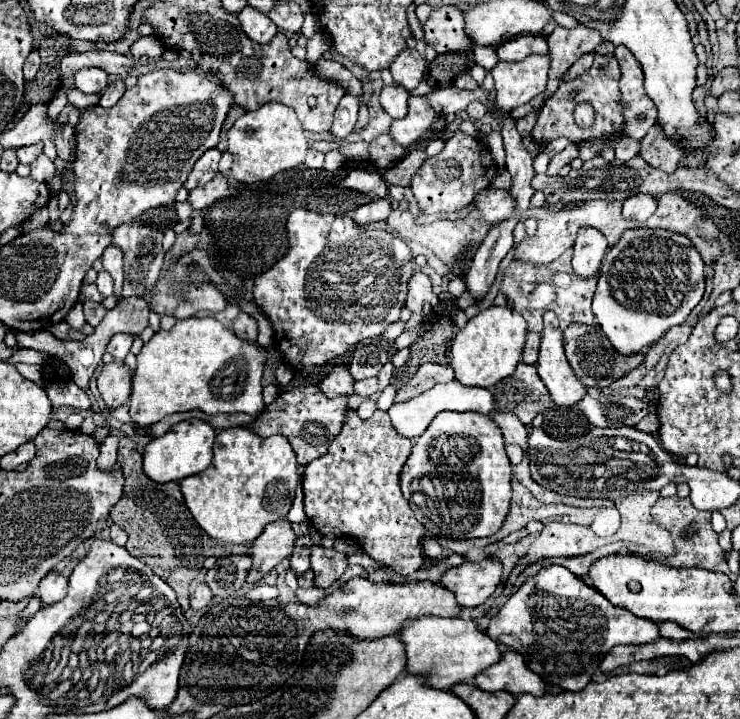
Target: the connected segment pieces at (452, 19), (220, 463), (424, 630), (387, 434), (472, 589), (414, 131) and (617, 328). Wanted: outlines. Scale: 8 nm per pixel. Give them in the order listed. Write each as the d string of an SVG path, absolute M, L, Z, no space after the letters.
M459 7L433 9L431 17L423 25L425 43L431 43L437 53L469 51L475 43L465 31L465 17Z
M229 427L217 433L217 459L201 473L185 477L181 483L187 509L195 517L197 525L219 543L249 543L261 535L267 523L273 523L287 515L295 489L299 485L299 463L293 455L289 441L283 435L261 437L245 427Z
M425 615L417 621L405 623L401 629L401 637L407 647L407 671L429 675L429 683L437 689L449 691L457 683L473 683L473 679L489 665L497 663L503 655L501 643L489 639L485 631L481 631L471 619L445 619Z
M355 409L345 411L341 433L329 451L307 463L301 485L309 523L321 533L355 541L369 557L409 575L427 563L423 553L425 527L415 519L399 489L401 467L411 453L413 441L399 435L387 411L377 409L371 419L361 419Z
M483 557L481 561L465 561L451 567L441 583L451 589L461 607L477 607L485 603L497 589L503 575L503 565L495 557Z
M409 97L409 111L403 119L395 119L389 129L389 137L393 139L395 145L401 147L411 147L433 123L435 111L425 103L423 97Z
M629 229L629 231L623 233L621 241L609 249L609 253L603 259L603 265L599 269L597 291L595 291L595 297L593 297L593 315L597 317L601 329L605 331L605 335L613 343L613 347L623 355L633 355L633 353L639 353L645 345L653 345L669 327L681 325L687 319L687 315L691 313L691 309L701 301L703 291L705 291L705 263L703 263L701 255L695 251L693 243L687 237L681 237L681 235L671 233L671 231L661 231L661 229Z

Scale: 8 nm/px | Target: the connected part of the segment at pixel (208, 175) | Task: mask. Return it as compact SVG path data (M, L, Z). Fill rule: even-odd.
M217 147L205 151L201 155L201 159L195 163L193 171L189 173L189 179L185 181L185 189L195 189L195 187L203 187L207 181L211 181L217 175L217 163L221 159L221 151Z

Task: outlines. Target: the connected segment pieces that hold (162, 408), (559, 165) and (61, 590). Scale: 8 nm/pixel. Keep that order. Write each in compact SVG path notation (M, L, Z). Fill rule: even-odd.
M215 317L179 319L173 325L173 329L157 331L151 337L151 341L147 341L139 351L137 367L133 371L129 415L131 421L139 427L149 427L167 415L189 409L201 409L209 415L243 411L257 417L265 407L261 397L261 375L263 375L263 355L261 351L257 351L257 347L251 341L239 339L233 331L223 327Z
M571 143L571 145L565 147L561 153L557 153L557 155L551 159L549 167L547 167L547 175L557 175L565 165L569 165L569 163L577 157L577 149L579 149L579 145L577 145L577 143Z
M49 573L45 579L41 579L39 589L37 589L37 597L49 605L49 603L57 603L67 595L67 579L63 575L57 573Z

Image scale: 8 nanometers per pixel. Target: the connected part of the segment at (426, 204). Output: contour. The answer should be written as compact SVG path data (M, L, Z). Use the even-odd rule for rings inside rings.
M457 131L451 139L445 141L445 151L435 155L423 163L423 167L413 175L411 191L419 201L425 213L439 213L439 211L459 211L467 207L477 191L485 189L491 177L497 173L497 167L483 143L475 137Z

